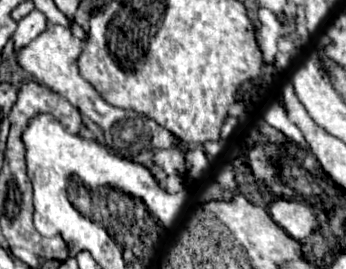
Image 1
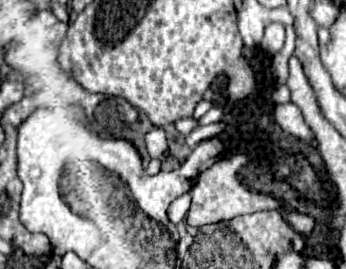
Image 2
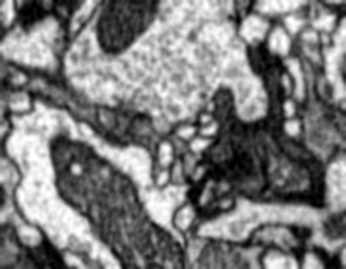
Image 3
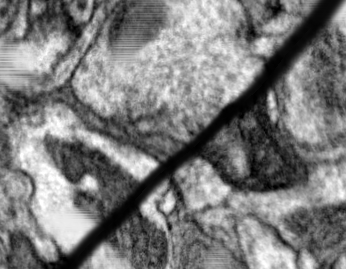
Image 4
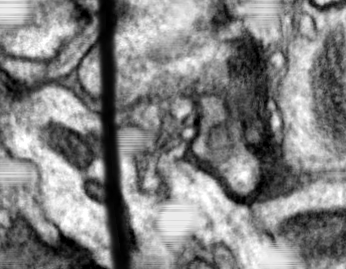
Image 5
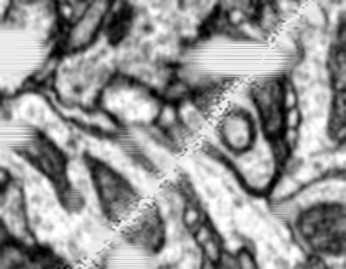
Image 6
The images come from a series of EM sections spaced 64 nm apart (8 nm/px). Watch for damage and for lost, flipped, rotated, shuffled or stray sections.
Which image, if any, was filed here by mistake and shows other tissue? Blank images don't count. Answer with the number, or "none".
none

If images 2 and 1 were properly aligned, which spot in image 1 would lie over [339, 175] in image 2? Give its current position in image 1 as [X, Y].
[325, 172]

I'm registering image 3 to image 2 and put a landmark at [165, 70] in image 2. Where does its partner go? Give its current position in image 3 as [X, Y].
[169, 78]

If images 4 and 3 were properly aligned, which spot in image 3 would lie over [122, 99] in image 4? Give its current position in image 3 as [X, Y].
[114, 92]

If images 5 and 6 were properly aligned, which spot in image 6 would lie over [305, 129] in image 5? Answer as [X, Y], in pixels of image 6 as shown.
[322, 122]

